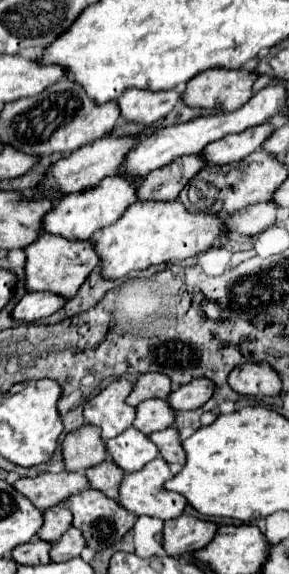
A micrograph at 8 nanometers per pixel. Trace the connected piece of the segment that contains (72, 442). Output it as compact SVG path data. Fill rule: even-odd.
M84 424L82 428L70 432L64 438L62 448L68 472L86 472L108 458L106 444L102 442L100 430L94 428L94 424Z

